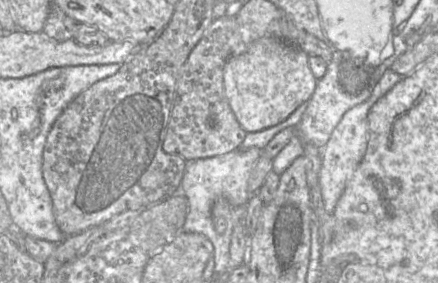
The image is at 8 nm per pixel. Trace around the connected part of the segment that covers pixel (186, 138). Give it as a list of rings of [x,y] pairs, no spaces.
[[[235,16],[213,19],[190,52],[178,78],[163,142],[166,153],[189,161],[226,154],[241,146],[247,132],[238,123],[225,96],[223,71],[229,58],[244,51],[258,36],[249,26],[240,26]]]

